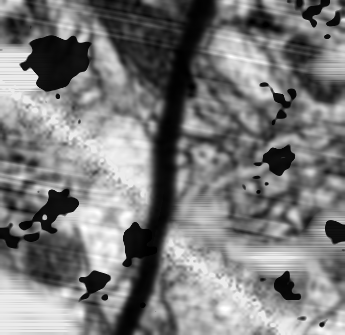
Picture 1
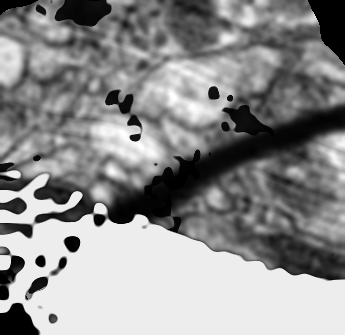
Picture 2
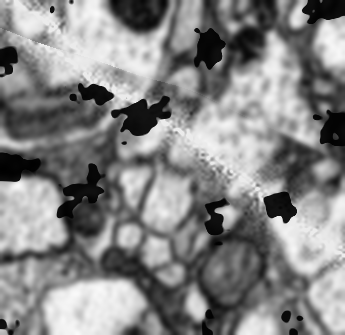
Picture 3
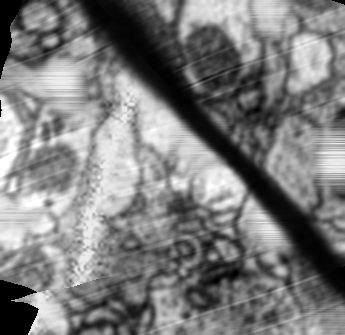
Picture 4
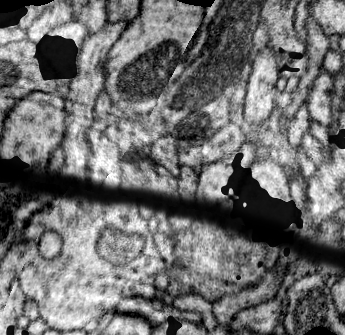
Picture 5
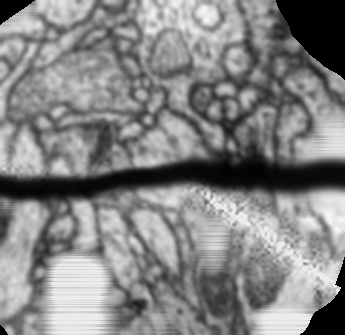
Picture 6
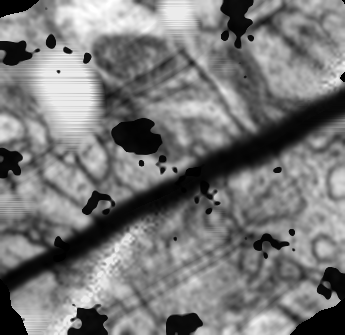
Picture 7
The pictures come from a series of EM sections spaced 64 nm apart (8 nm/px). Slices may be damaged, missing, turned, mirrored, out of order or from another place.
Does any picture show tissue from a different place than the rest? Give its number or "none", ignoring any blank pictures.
3

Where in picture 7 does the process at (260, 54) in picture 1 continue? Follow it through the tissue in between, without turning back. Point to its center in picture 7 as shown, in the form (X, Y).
(281, 67)

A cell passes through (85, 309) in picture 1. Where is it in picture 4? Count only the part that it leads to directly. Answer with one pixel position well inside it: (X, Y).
(41, 224)

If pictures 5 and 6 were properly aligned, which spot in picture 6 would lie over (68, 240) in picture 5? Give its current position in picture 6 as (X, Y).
(197, 27)

